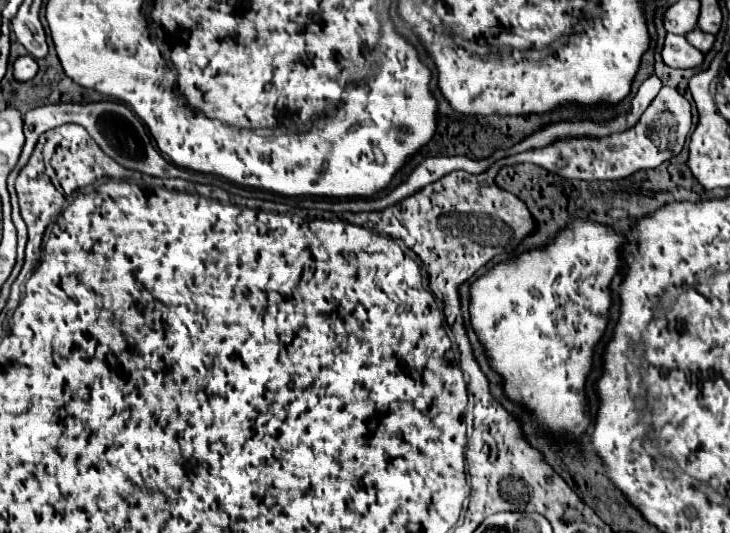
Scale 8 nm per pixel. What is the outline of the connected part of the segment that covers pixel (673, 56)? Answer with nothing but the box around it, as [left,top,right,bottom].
[663,34,703,68]

